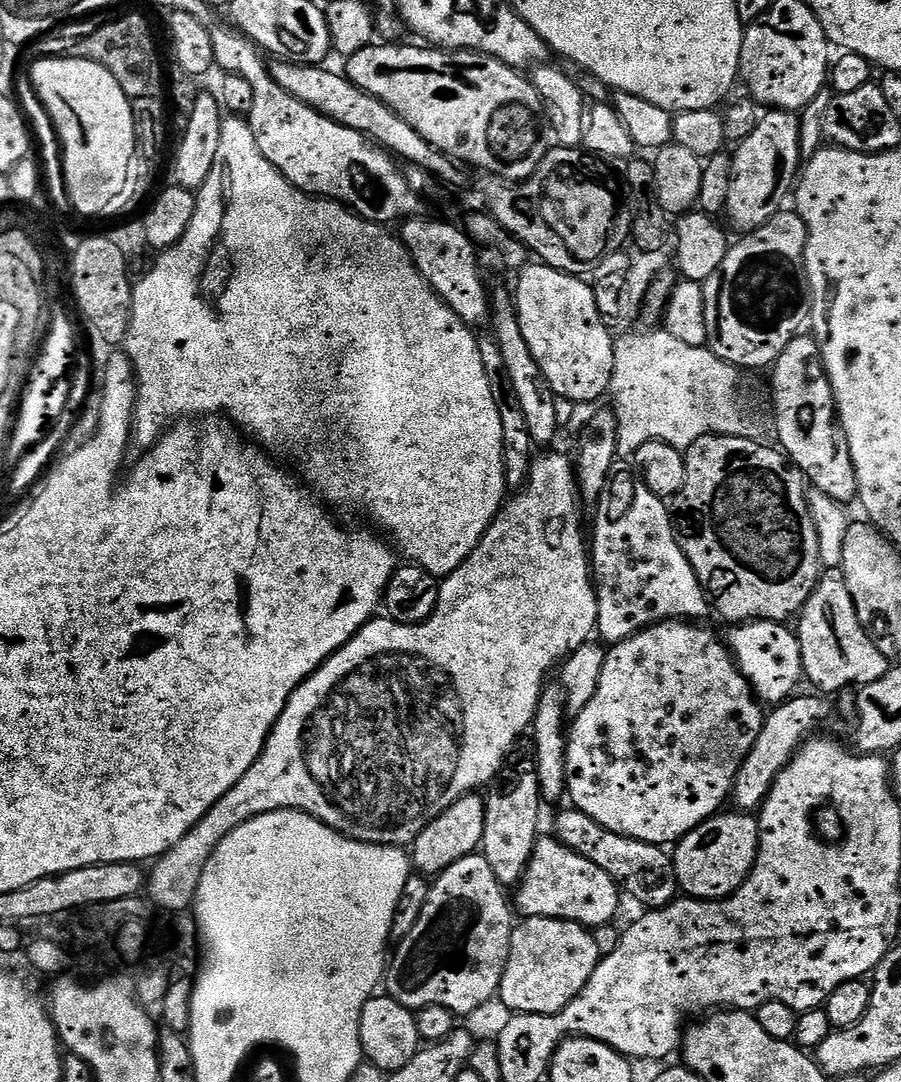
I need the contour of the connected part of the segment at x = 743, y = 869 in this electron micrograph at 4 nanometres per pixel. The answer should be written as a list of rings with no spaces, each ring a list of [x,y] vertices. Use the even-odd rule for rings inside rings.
[[[731,811],[703,820],[694,830],[690,830],[690,834],[676,841],[671,853],[672,865],[679,891],[685,897],[694,900],[727,900],[747,882],[756,864],[760,821],[747,811]]]

